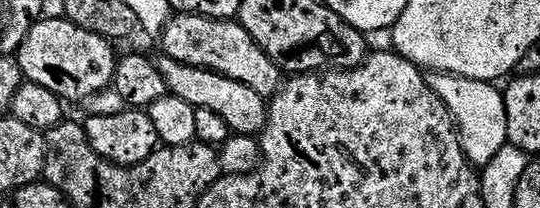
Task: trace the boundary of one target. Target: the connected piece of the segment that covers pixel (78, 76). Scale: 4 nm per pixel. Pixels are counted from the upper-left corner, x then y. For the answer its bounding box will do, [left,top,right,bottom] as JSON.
[16,18,116,98]

